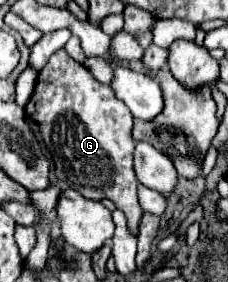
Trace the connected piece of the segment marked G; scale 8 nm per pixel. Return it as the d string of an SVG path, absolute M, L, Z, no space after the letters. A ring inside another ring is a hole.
M62 48L38 72L36 90L26 104L26 116L40 126L40 134L56 166L56 178L86 198L110 198L128 216L128 228L136 236L144 210L138 204L138 180L132 168L134 140L130 130L134 118L126 104L114 96L112 88L94 80L90 70L74 62Z

